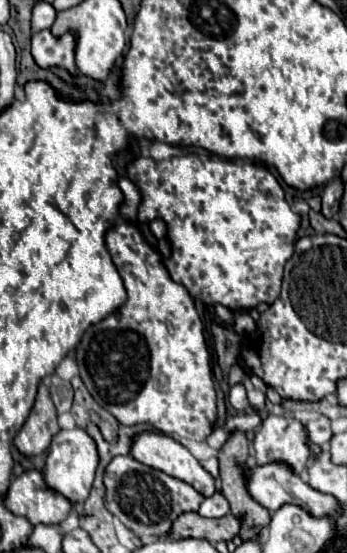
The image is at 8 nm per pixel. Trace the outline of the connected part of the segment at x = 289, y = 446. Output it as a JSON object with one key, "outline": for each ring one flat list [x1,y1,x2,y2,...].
{"outline":[[267,415,255,433,255,453,257,465,283,461,297,475,303,475,311,455,309,435,305,425,295,417,285,415]]}

